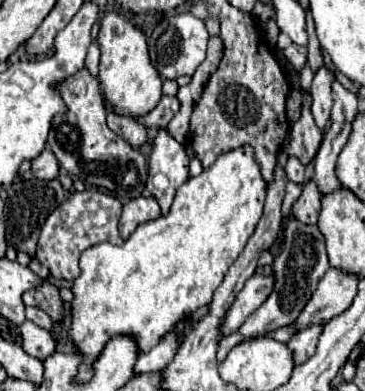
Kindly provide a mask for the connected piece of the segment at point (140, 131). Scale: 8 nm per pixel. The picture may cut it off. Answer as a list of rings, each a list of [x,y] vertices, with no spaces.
[[[107,109],[107,125],[131,147],[139,147],[147,141],[147,129],[129,115],[119,115],[113,109]]]

